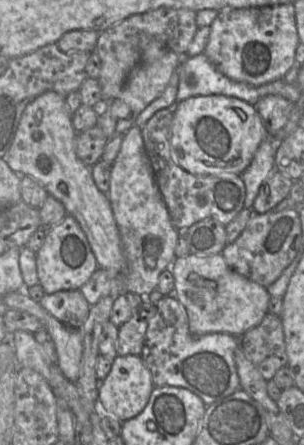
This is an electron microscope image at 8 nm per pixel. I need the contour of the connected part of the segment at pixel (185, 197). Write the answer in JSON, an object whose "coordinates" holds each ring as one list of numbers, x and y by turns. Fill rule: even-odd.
{"coordinates":[[172,109,158,110,141,128,141,132,145,150,173,226,179,236,184,236,190,226,208,217,218,220,224,226,227,225,244,208,246,189,243,179,235,173,193,175,177,165,171,156,172,120]]}

